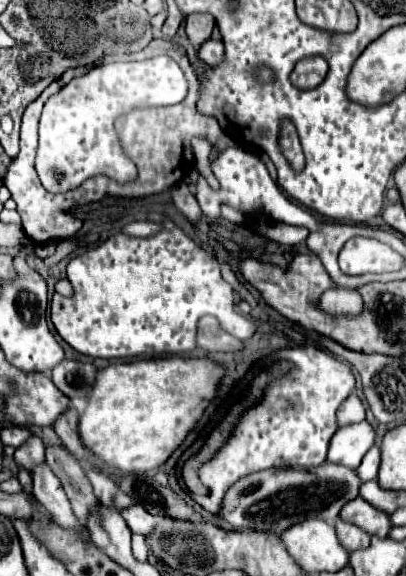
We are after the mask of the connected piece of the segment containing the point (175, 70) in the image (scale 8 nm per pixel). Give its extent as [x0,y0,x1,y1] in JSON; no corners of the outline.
[36,55,184,193]

